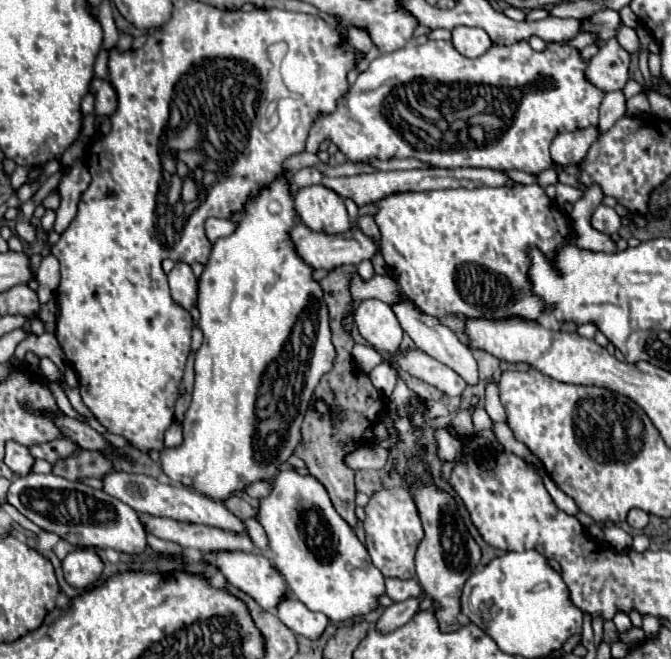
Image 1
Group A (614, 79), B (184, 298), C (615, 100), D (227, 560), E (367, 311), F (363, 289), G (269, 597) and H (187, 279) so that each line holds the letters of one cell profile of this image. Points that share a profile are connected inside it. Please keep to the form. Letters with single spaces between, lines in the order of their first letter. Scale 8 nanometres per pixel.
A
B H
C
D G
E
F

